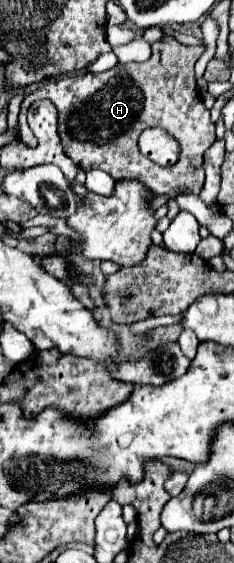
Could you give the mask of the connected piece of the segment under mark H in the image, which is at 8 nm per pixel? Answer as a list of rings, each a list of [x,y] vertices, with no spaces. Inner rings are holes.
[[[164,38],[154,44],[152,58],[142,64],[118,64],[100,74],[80,72],[50,80],[24,98],[18,116],[18,138],[24,144],[34,144],[26,112],[32,102],[48,98],[58,108],[58,132],[64,152],[80,168],[104,170],[114,180],[138,178],[156,194],[166,194],[176,188],[186,188],[186,194],[200,194],[204,186],[202,154],[216,140],[216,124],[210,118],[210,110],[202,104],[194,78],[194,64],[202,52],[204,46],[184,46],[174,38]],[[154,126],[168,130],[180,142],[180,160],[170,168],[154,164],[138,150],[140,132]]]

